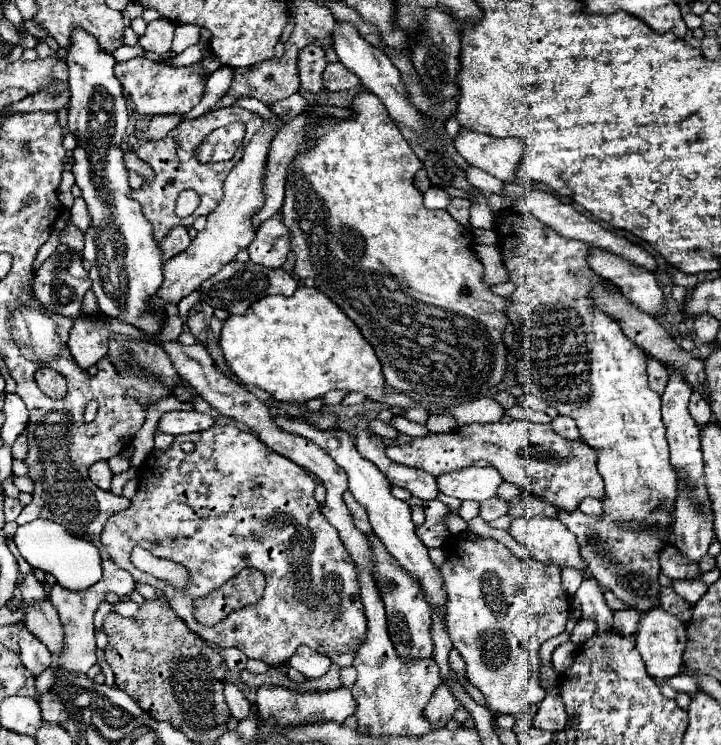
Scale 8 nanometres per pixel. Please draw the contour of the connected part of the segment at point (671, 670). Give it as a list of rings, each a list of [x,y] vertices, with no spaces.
[[[650,608],[650,610],[642,612],[642,616],[640,616],[638,630],[634,634],[634,642],[636,642],[636,648],[640,650],[642,660],[646,662],[646,670],[652,678],[676,676],[682,668],[682,652],[686,646],[686,624],[662,608]]]

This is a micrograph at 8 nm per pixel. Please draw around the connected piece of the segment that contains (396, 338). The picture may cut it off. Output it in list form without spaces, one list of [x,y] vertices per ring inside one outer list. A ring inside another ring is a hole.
[[[360,92],[360,94],[356,94],[356,96],[352,98],[350,112],[352,112],[352,114],[350,114],[350,118],[346,118],[346,120],[342,120],[342,118],[320,118],[318,124],[314,124],[314,130],[308,130],[308,132],[314,132],[316,144],[314,144],[312,148],[306,148],[306,150],[298,152],[298,154],[294,156],[294,160],[290,162],[288,178],[286,178],[286,198],[284,198],[284,206],[282,206],[282,222],[284,222],[284,226],[290,230],[290,250],[292,250],[294,256],[296,256],[294,272],[296,272],[300,278],[312,278],[314,284],[316,284],[316,288],[318,288],[322,294],[326,294],[334,304],[338,304],[340,310],[342,310],[350,320],[354,320],[356,328],[358,328],[360,334],[368,340],[368,344],[374,348],[378,360],[382,362],[382,372],[384,372],[384,378],[386,378],[386,384],[388,384],[388,386],[392,386],[394,390],[404,392],[404,394],[434,394],[434,396],[450,398],[450,400],[472,400],[472,398],[478,398],[478,396],[482,396],[484,392],[488,392],[490,388],[494,388],[494,386],[504,378],[504,372],[506,372],[506,348],[504,348],[504,344],[502,344],[502,330],[506,328],[504,308],[506,308],[508,300],[502,298],[502,296],[492,294],[492,292],[490,292],[490,286],[482,282],[484,268],[482,268],[482,264],[478,262],[478,258],[476,258],[474,252],[472,252],[472,234],[470,234],[470,230],[464,228],[464,226],[460,226],[460,224],[458,224],[446,210],[442,210],[442,212],[434,212],[434,210],[424,208],[424,204],[422,204],[422,194],[420,194],[420,190],[414,186],[414,174],[422,168],[422,162],[420,162],[420,160],[416,158],[416,154],[412,152],[412,148],[408,146],[408,142],[406,142],[404,136],[400,134],[398,126],[390,120],[390,116],[386,116],[386,108],[384,108],[384,104],[382,104],[374,94],[370,94],[370,92]]]

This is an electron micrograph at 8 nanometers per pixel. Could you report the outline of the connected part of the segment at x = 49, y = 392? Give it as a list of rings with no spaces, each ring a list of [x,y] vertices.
[[[41,368],[35,374],[35,381],[46,396],[54,400],[62,400],[66,396],[66,380],[58,372],[50,368]]]

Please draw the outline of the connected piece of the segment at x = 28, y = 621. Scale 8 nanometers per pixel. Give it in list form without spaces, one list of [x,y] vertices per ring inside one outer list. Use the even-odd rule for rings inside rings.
[[[42,600],[38,604],[26,604],[24,624],[44,642],[44,646],[60,656],[64,650],[64,628],[60,616],[50,600]]]

